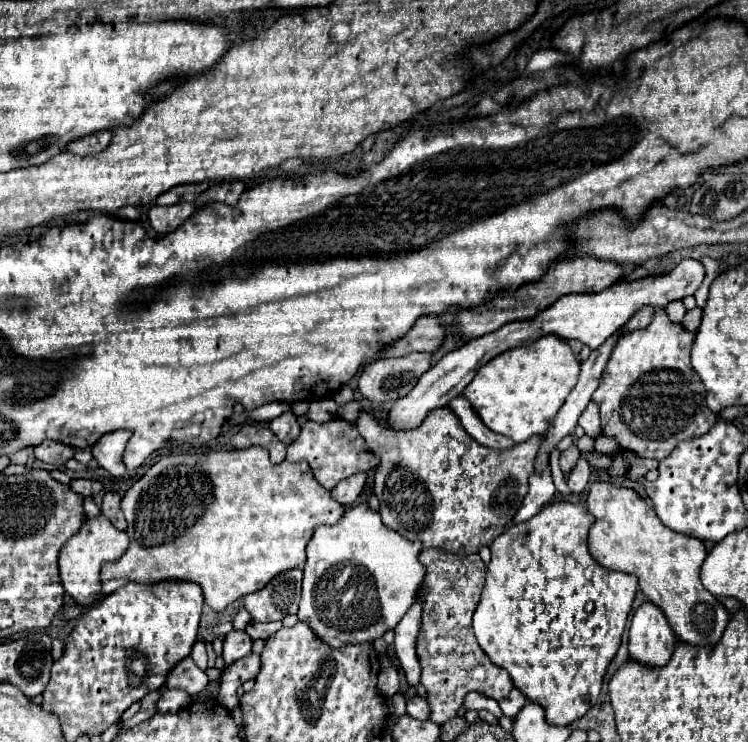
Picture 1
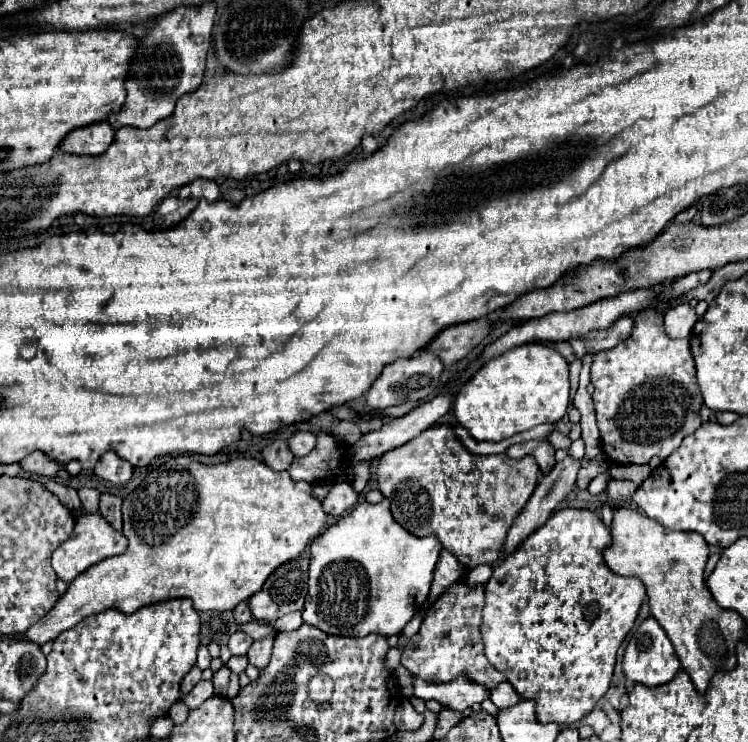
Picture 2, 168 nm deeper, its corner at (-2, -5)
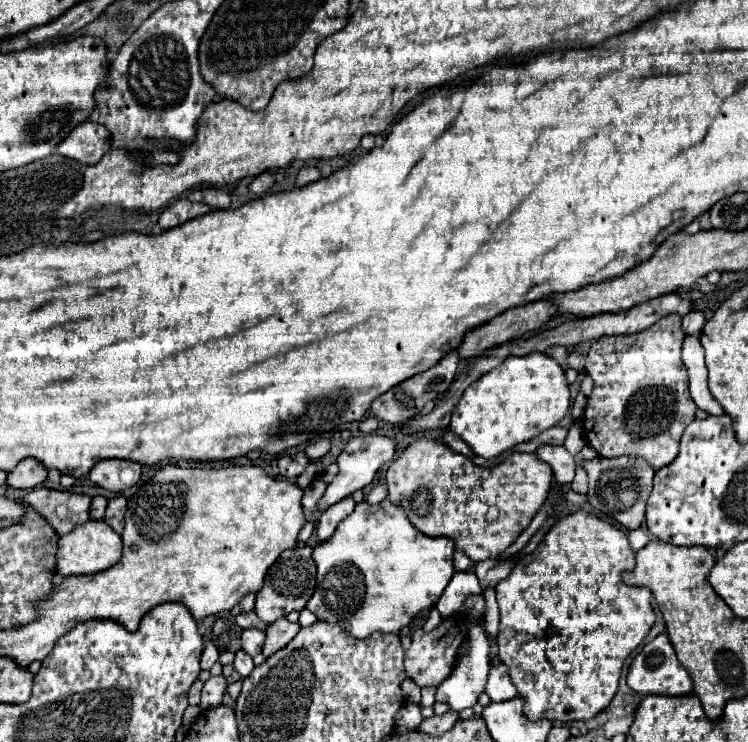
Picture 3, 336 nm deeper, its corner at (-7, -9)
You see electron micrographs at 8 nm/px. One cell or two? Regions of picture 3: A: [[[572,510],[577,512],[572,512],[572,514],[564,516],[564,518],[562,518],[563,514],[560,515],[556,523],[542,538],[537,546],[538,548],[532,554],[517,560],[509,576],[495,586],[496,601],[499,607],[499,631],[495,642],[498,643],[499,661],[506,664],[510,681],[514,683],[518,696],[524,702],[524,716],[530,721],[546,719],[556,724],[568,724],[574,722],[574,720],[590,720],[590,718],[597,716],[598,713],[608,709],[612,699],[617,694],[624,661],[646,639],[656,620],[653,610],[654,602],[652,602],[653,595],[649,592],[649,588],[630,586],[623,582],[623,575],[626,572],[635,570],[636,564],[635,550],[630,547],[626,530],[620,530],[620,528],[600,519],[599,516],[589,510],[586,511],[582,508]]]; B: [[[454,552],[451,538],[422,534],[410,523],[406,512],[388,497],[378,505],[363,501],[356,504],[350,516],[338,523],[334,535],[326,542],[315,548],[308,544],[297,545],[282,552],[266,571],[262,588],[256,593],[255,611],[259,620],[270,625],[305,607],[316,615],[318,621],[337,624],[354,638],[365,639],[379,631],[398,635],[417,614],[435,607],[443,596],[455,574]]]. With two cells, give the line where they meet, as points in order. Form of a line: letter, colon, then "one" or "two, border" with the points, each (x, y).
A: one
B: two, border (313, 548), (311, 558), (316, 567), (315, 585), (305, 606)

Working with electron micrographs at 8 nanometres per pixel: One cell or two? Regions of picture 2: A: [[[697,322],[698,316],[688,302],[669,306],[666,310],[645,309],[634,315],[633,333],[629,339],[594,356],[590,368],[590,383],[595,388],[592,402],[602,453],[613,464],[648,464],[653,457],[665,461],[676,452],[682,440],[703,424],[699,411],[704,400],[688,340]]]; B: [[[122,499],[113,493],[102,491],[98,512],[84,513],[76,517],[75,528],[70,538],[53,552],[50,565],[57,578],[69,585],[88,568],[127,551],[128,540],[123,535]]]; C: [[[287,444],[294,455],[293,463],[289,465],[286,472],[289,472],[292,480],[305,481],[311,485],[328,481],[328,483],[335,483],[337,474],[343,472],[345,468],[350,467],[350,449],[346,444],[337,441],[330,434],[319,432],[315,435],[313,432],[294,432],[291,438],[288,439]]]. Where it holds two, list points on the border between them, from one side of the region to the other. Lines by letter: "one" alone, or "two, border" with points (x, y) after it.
A: two, border (663, 310), (664, 331), (670, 337), (685, 337), (687, 339)
B: two, border (97, 513), (100, 513), (116, 529), (121, 531)
C: two, border (316, 435), (312, 449), (307, 454), (294, 457)

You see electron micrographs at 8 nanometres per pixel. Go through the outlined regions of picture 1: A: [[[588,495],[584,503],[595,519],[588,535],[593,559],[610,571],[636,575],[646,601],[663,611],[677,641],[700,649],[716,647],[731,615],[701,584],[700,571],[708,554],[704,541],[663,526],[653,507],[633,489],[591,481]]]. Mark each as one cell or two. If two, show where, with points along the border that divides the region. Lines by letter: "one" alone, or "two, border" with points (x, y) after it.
A: one

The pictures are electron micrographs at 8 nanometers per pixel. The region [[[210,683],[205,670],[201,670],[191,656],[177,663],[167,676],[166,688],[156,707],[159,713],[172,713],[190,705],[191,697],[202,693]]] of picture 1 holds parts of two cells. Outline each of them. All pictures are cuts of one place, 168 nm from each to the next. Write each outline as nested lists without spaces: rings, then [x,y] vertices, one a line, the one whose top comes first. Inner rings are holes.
[[[188,656],[169,672],[166,688],[182,689],[194,696],[202,693],[209,683],[205,670],[201,670],[191,656]]]
[[[162,688],[161,698],[158,699],[156,707],[159,713],[172,713],[190,705],[191,695],[182,689]]]

